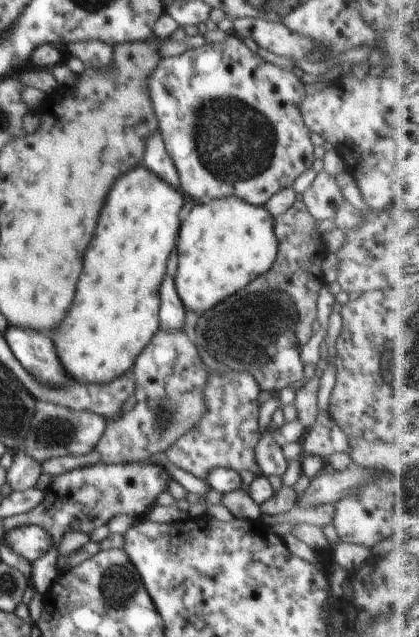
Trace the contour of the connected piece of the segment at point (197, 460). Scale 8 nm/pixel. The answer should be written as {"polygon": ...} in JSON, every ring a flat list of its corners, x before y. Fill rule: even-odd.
{"polygon":[[226,369,208,373,204,387,206,412,188,433,178,437,176,443,168,447,165,451,168,461,202,481,206,481,212,469,218,468,230,468,238,472,248,470,256,476,264,475,255,460,255,447,261,438,258,418,262,406,259,402,261,391,254,375,248,371]]}

